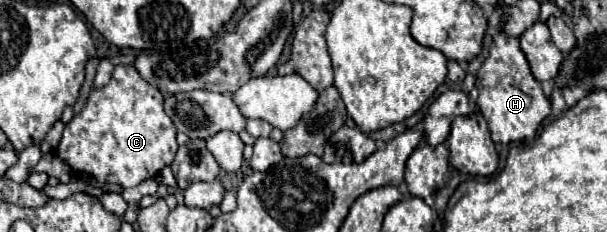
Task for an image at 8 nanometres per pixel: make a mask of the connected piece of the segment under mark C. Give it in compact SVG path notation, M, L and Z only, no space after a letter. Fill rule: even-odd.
M117 65L111 75L111 81L101 89L93 87L81 113L75 115L69 125L65 125L57 155L71 167L75 175L89 175L95 177L99 183L117 183L127 189L139 185L141 181L157 177L161 169L171 165L177 151L175 133L177 129L173 121L163 109L161 91L149 85L133 65Z

